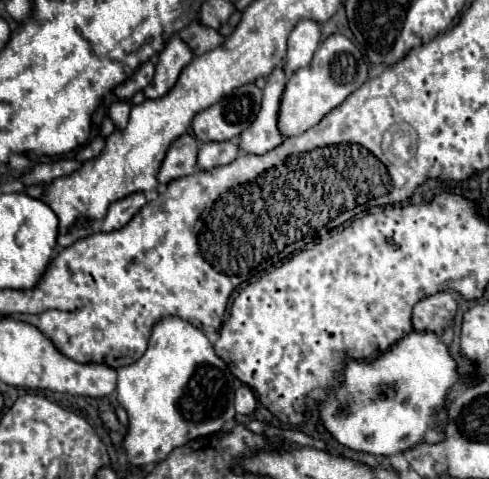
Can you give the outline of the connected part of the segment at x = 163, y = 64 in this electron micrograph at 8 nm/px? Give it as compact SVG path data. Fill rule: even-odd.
M172 36L164 50L160 52L160 60L156 64L156 74L154 74L154 80L150 82L150 86L146 86L144 90L144 96L150 98L150 100L156 100L156 98L162 98L178 80L182 68L192 60L192 52L190 48L178 38L178 36Z

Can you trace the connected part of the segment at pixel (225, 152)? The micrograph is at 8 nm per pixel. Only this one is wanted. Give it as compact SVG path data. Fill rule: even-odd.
M208 142L198 152L198 170L212 170L222 164L230 164L238 156L238 144L234 142Z

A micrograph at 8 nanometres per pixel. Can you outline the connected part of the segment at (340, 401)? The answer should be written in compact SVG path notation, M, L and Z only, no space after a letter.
M410 332L376 360L348 360L344 384L318 400L326 430L350 450L394 456L418 444L430 422L430 408L444 404L446 392L458 380L448 346L434 334Z

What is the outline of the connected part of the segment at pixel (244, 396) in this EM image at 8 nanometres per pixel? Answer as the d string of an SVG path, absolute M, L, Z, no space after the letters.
M240 386L236 390L236 412L238 414L252 414L256 408L256 396L248 386Z

